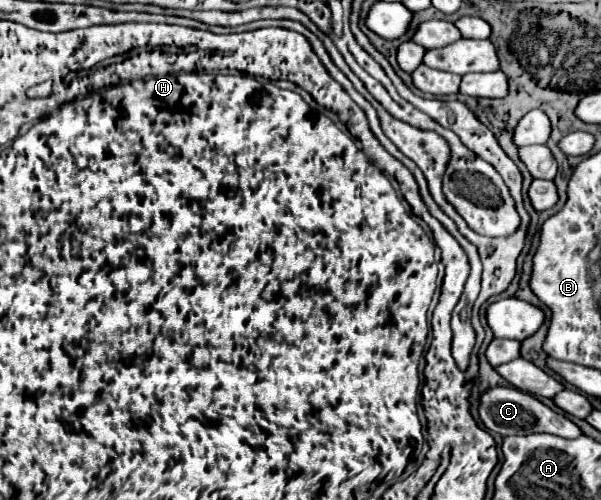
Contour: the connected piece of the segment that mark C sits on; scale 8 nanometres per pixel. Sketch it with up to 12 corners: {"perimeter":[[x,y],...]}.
{"perimeter":[[515,387],[481,395],[479,417],[499,435],[581,429],[535,395]]}

